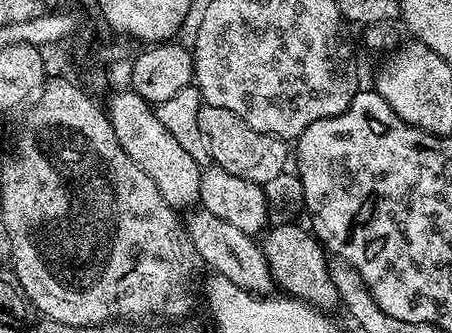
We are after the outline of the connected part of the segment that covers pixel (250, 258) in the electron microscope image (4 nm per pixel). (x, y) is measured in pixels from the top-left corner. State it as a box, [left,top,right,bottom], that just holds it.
[183,208,275,296]

